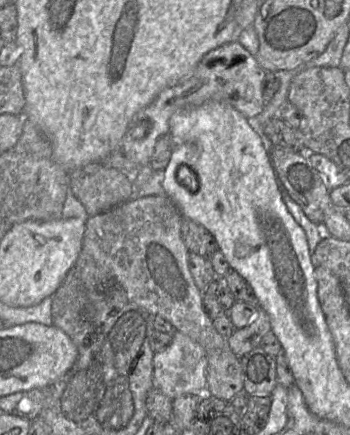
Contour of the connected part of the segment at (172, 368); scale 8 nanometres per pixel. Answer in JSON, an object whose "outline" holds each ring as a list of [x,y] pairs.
{"outline":[[[175,331],[171,344],[162,352],[154,353],[153,388],[174,400],[185,394],[206,394],[208,360],[204,348],[187,335]]]}

